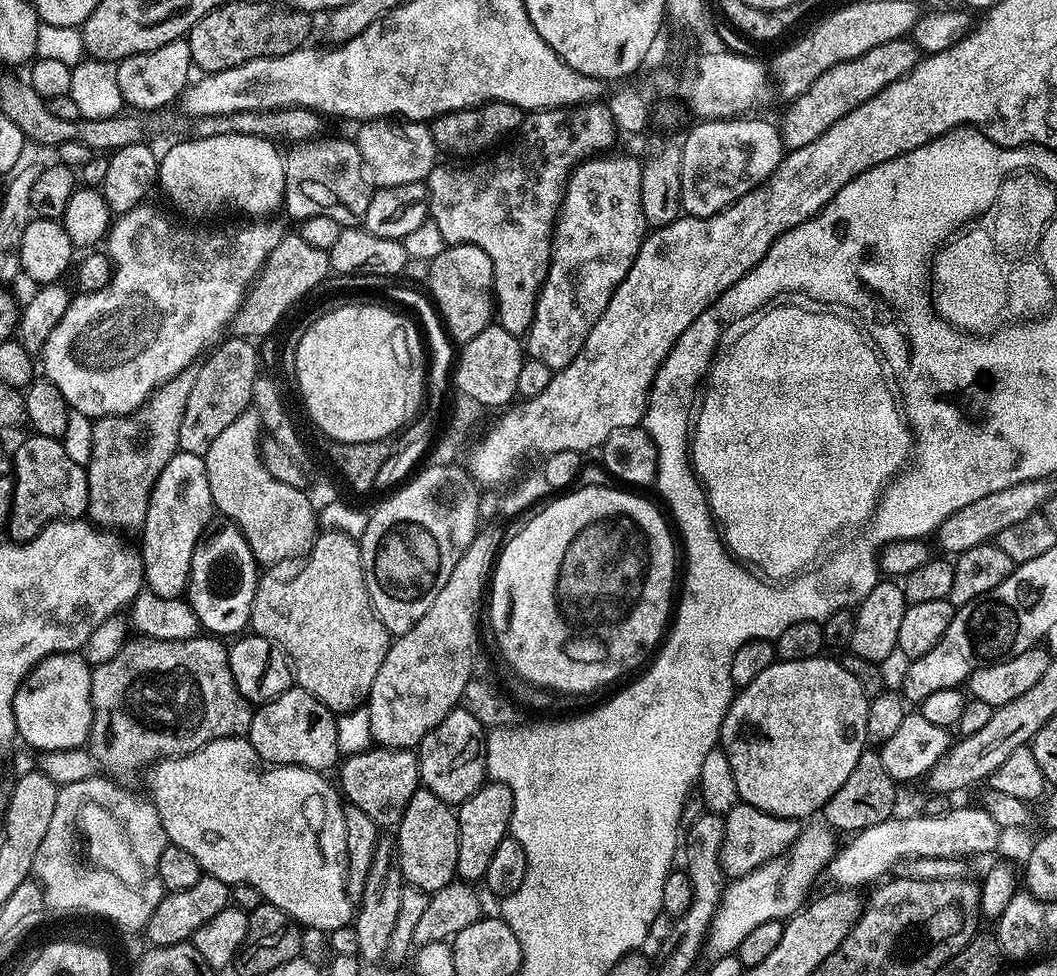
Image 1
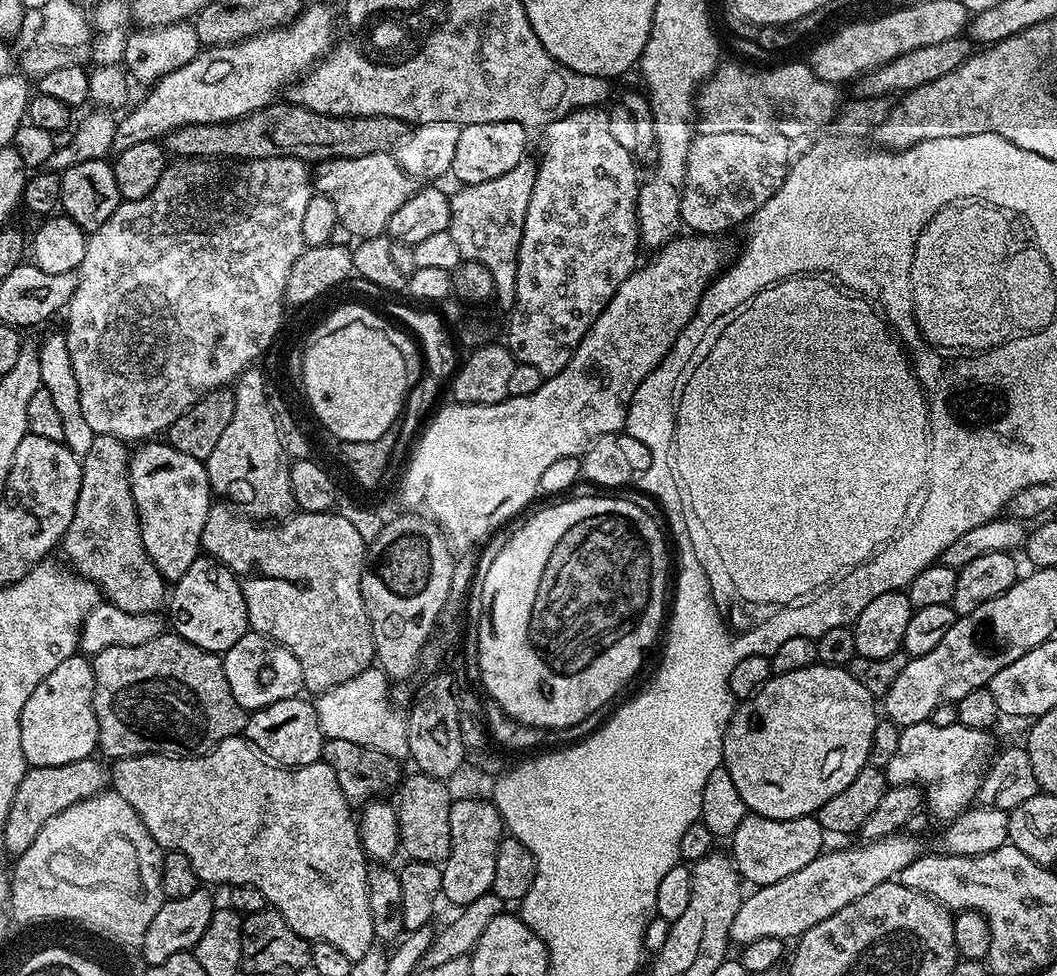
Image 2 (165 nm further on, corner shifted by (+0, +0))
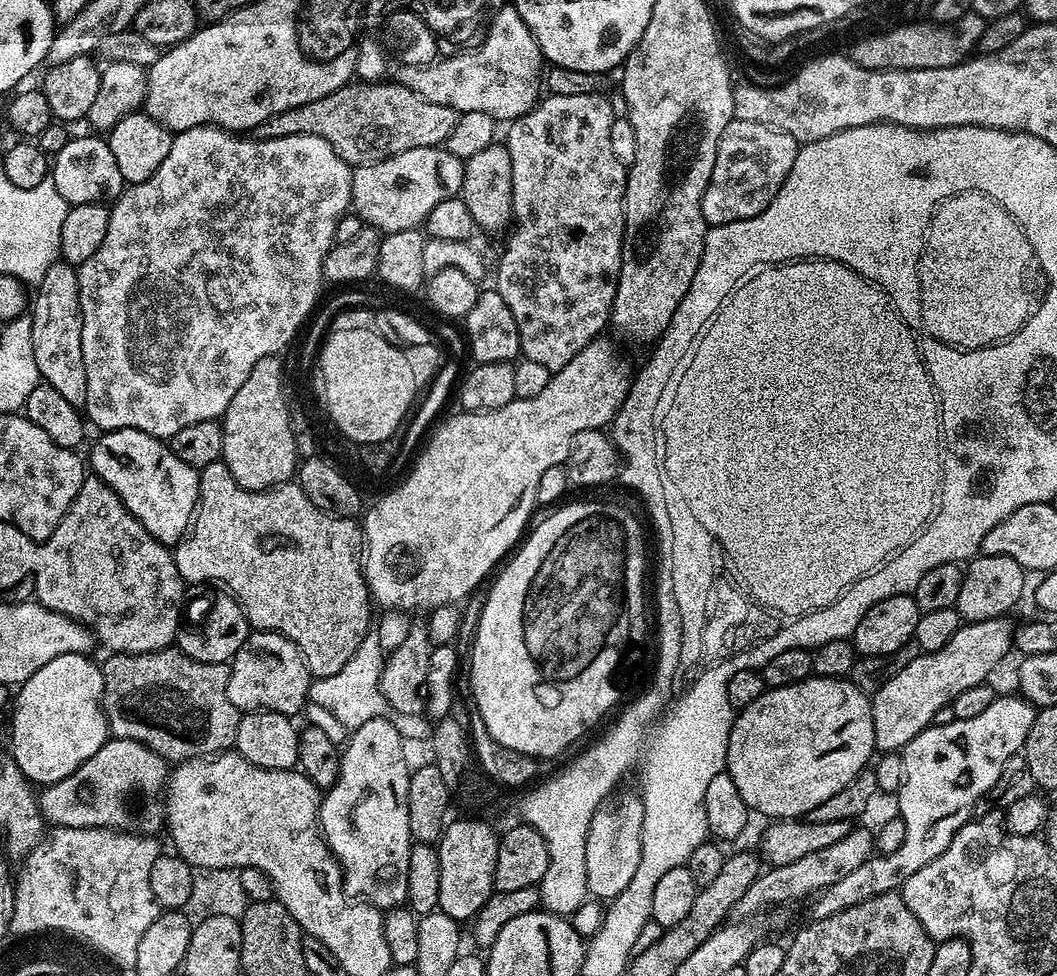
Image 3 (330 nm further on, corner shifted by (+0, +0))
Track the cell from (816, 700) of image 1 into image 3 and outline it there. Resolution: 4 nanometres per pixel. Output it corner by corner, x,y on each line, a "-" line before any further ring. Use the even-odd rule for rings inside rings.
813,674
797,684
769,688
750,706
735,713
728,735
726,771
734,778
734,786
738,786
738,794
742,794
749,810
779,822
807,817
814,806
822,806
826,798
850,786
857,774
869,767
872,752
876,751
869,693
859,692
851,679

